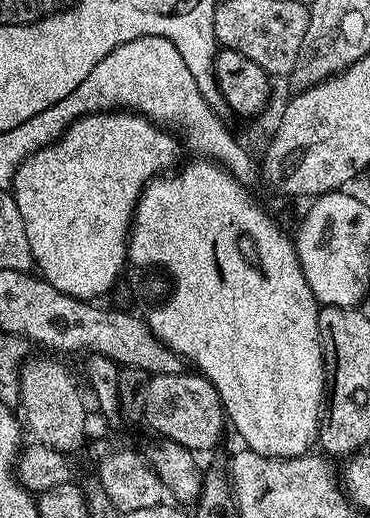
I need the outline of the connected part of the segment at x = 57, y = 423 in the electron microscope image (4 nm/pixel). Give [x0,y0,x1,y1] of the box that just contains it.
[19,357,85,456]

